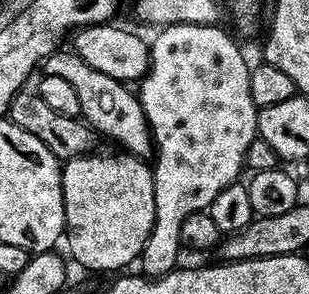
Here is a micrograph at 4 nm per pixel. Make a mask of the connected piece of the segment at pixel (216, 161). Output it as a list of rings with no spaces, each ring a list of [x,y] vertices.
[[[181,22],[175,26],[164,26],[157,31],[158,34],[149,43],[150,47],[150,67],[146,70],[146,75],[142,77],[140,85],[137,87],[136,93],[138,99],[142,102],[144,108],[144,116],[150,125],[150,133],[154,139],[154,150],[156,157],[152,162],[154,172],[154,191],[156,192],[156,220],[152,224],[152,232],[148,236],[148,240],[142,249],[140,259],[141,273],[147,278],[159,278],[161,274],[168,273],[169,270],[175,269],[179,265],[178,250],[183,249],[180,240],[180,228],[184,224],[184,220],[193,214],[201,214],[209,211],[212,200],[216,200],[216,196],[220,196],[220,192],[224,192],[224,188],[228,188],[233,182],[239,181],[240,175],[243,173],[246,165],[246,150],[252,144],[252,140],[258,137],[258,107],[252,100],[252,84],[250,83],[251,63],[246,63],[246,58],[242,55],[242,50],[221,30],[221,25],[211,24],[188,24]]]

